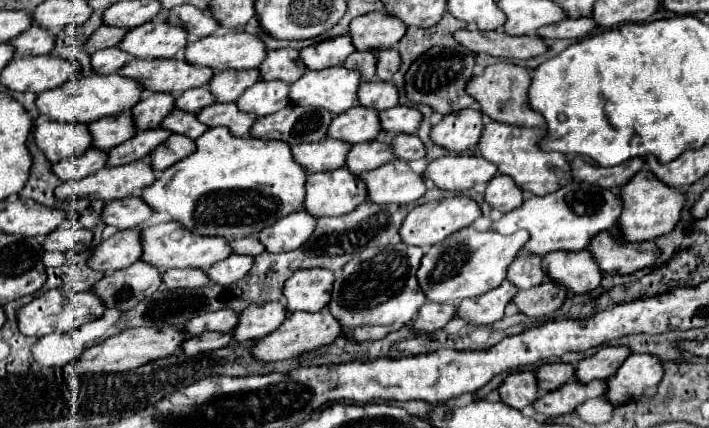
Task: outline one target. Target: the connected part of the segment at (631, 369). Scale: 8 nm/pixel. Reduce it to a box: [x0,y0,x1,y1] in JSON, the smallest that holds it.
[608,354,664,404]

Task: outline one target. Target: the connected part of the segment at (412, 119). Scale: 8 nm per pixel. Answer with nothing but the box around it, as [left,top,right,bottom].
[380,106,422,134]

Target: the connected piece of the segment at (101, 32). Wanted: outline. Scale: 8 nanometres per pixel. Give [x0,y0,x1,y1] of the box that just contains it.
[82,26,128,54]

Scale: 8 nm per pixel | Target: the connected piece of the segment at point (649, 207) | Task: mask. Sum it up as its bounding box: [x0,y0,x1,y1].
[616,166,684,242]

